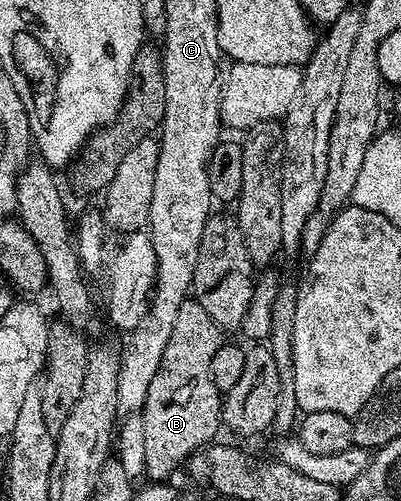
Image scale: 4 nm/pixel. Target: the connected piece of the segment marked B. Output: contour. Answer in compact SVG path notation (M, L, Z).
M187 299L180 303L176 314L176 323L172 326L172 333L168 337L167 346L164 347L163 359L148 387L147 399L140 410L144 423L144 463L146 464L145 476L151 482L162 483L173 475L177 469L181 470L190 456L198 449L211 444L220 430L222 420L222 397L216 383L212 383L212 355L224 343L223 330L200 307L200 303Z

